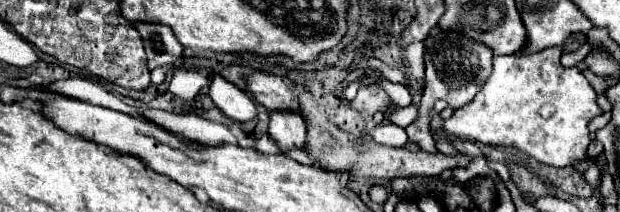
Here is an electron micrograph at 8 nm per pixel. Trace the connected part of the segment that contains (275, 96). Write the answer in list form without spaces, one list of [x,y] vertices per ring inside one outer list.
[[[251,70],[245,80],[251,96],[267,110],[299,110],[295,94],[285,86],[281,76],[263,70]]]

